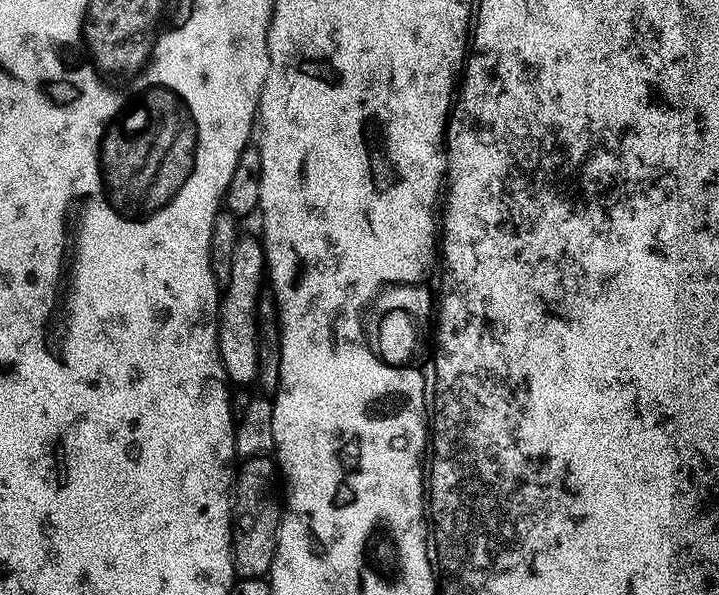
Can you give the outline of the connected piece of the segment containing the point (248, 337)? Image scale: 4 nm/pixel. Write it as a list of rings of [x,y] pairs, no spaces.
[[[248,234],[241,235],[234,250],[234,262],[230,266],[230,282],[223,289],[220,302],[220,357],[224,363],[224,372],[233,385],[252,384],[256,380],[259,350],[259,298],[266,288],[266,261],[264,245]]]

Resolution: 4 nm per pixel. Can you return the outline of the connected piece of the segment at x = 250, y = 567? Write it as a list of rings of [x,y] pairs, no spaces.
[[[268,454],[241,459],[234,472],[232,497],[232,570],[239,579],[264,578],[271,573],[276,553],[276,539],[280,533],[281,515],[282,488],[278,483],[278,465],[275,459]]]

